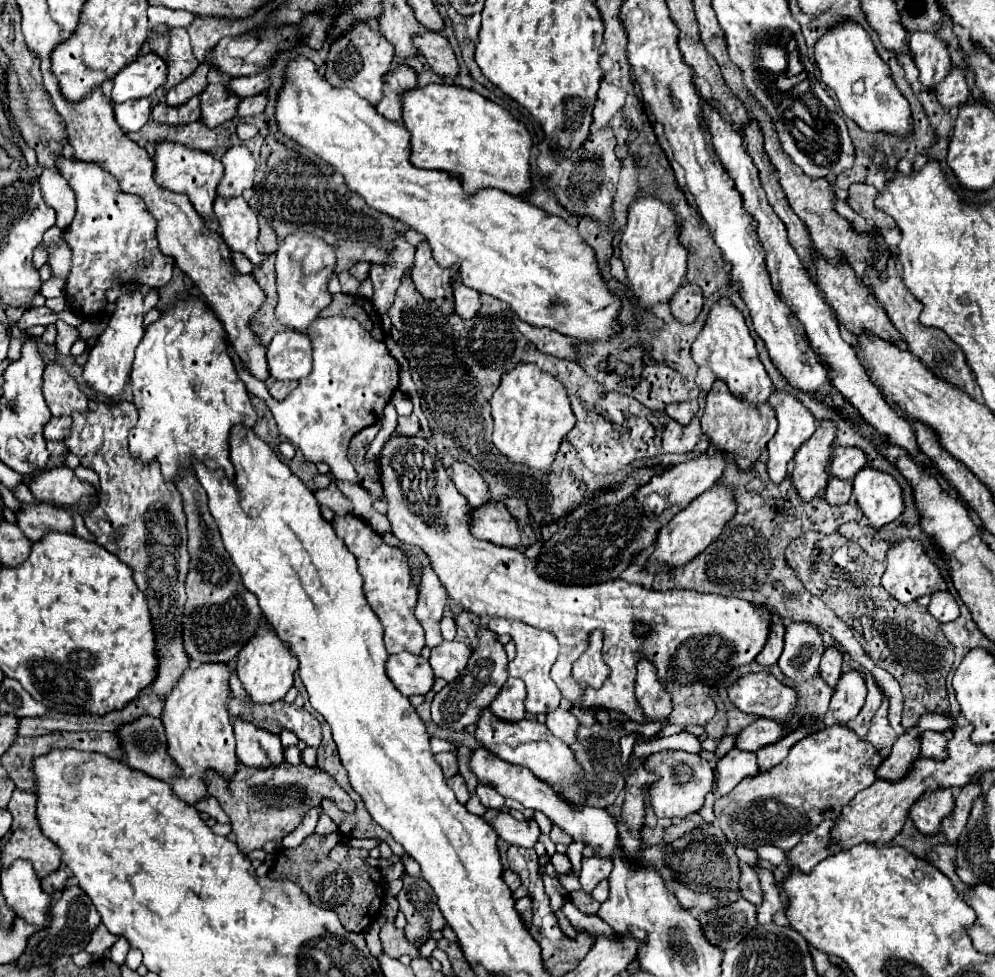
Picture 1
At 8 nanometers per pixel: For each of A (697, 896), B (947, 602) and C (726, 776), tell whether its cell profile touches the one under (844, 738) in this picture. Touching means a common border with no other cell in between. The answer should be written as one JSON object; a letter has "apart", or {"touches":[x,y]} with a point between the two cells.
{"A":{"touches":[724,835]},"B":"apart","C":{"touches":[738,783]}}

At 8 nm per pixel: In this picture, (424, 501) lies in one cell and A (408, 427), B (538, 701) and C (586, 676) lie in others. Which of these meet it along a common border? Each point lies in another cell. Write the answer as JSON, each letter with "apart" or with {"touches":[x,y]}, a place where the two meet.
{"A":{"touches":[405,435]},"B":{"touches":[543,629]},"C":{"touches":[602,658]}}

